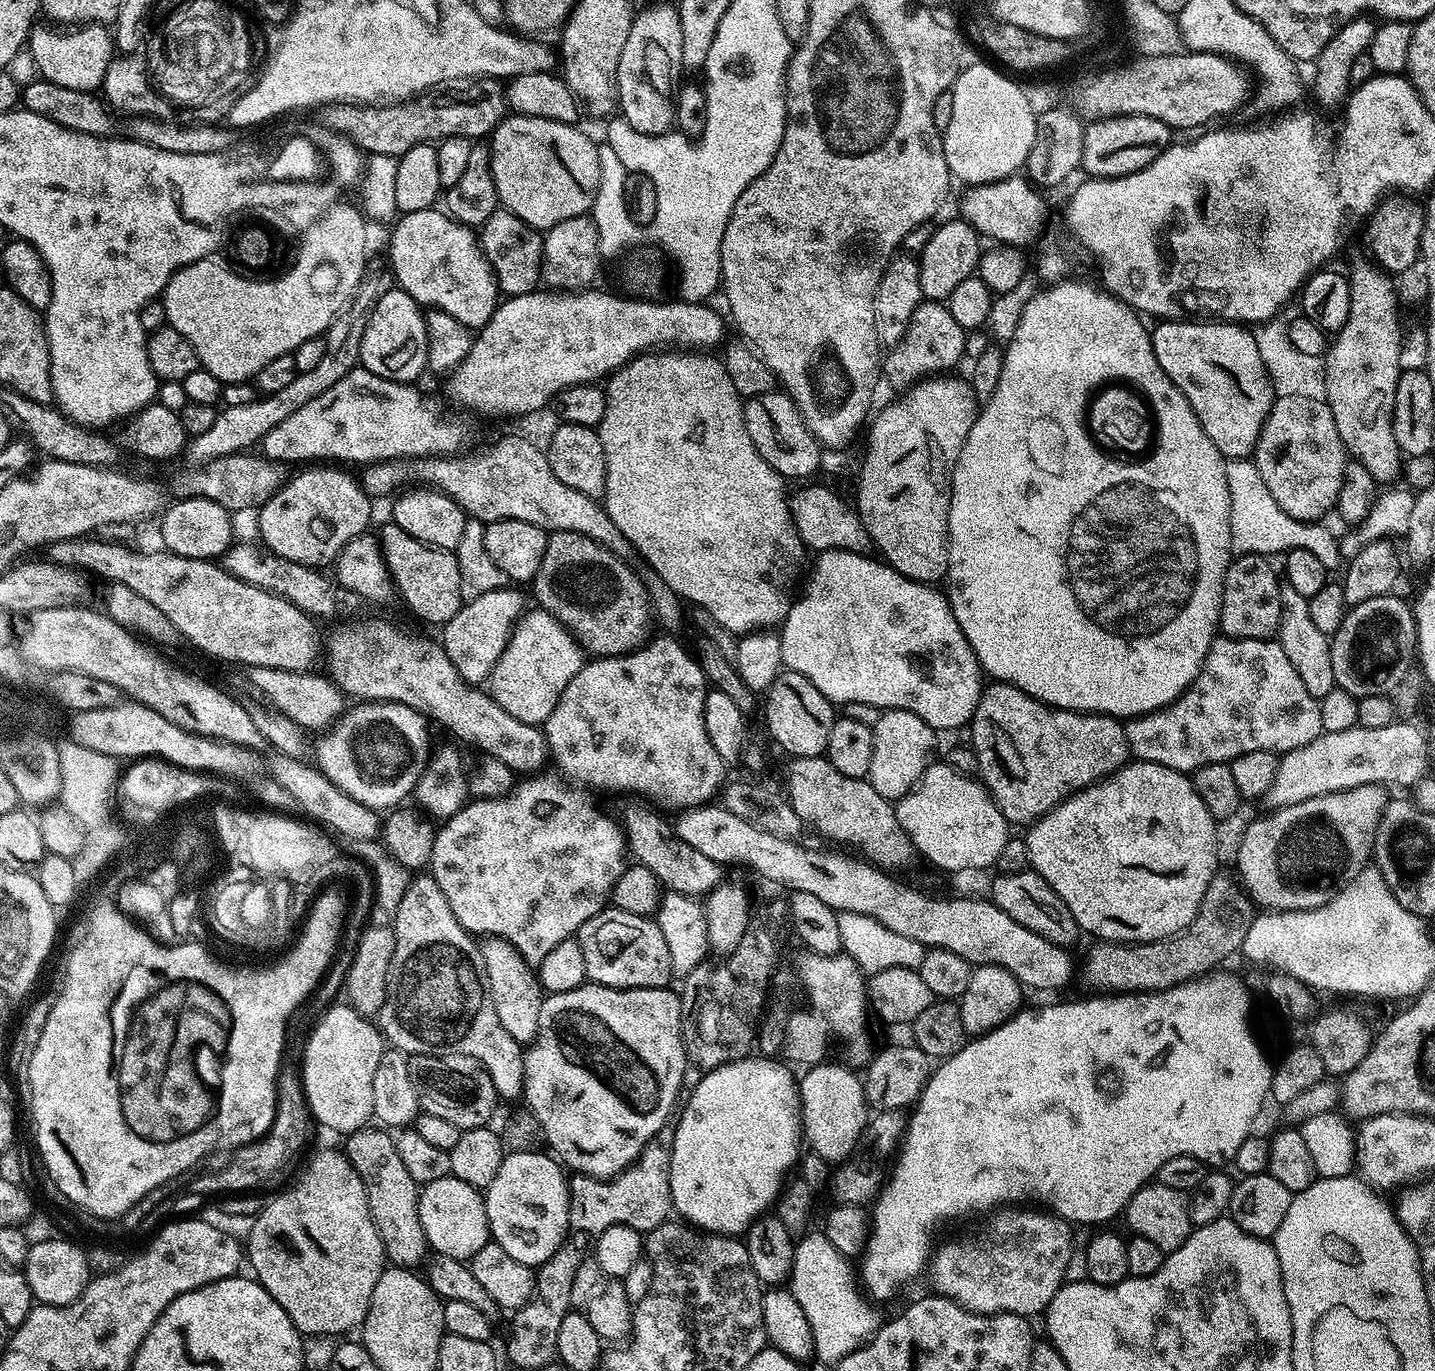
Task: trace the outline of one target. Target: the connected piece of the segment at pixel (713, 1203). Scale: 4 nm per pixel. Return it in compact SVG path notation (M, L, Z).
M745 1058L735 1060L729 1064L718 1066L712 1072L703 1073L698 1082L698 1086L691 1089L688 1105L684 1108L684 1113L680 1116L680 1121L675 1121L674 1142L672 1143L672 1157L670 1158L670 1170L668 1171L668 1181L670 1182L670 1194L672 1195L672 1207L678 1213L681 1212L683 1219L689 1225L703 1230L709 1234L717 1236L735 1236L747 1233L757 1218L775 1205L782 1189L785 1187L786 1179L784 1175L788 1171L793 1171L798 1157L802 1152L802 1125L800 1123L800 1090L797 1077L792 1077L791 1067L783 1068L774 1060L752 1060Z

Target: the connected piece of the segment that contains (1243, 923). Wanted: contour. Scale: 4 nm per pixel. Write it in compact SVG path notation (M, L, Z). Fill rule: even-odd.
M1218 874L1206 886L1206 894L1202 894L1202 902L1198 906L1196 920L1190 922L1188 928L1183 928L1178 934L1167 936L1164 940L1152 940L1149 944L1125 944L1123 942L1096 942L1089 950L1082 966L1096 990L1107 990L1112 994L1147 994L1150 992L1165 992L1188 980L1197 979L1213 970L1219 969L1223 960L1239 953L1246 938L1247 928L1254 917L1254 905L1241 890L1237 881L1231 875Z

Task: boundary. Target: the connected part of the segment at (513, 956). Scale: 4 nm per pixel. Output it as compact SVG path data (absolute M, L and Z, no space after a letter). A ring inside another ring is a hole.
M499 938L483 941L486 973L488 973L488 992L492 995L494 1010L498 1010L498 1020L522 1046L531 1045L540 1033L540 1011L544 996L537 973L518 954L515 947Z

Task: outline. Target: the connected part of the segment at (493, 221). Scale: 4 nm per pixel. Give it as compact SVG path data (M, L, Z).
M497 207L486 222L479 225L478 239L484 257L490 262L496 276L497 289L505 297L521 296L537 291L541 283L540 267L544 261L544 238L537 229L531 228L522 218L510 214L505 208Z

